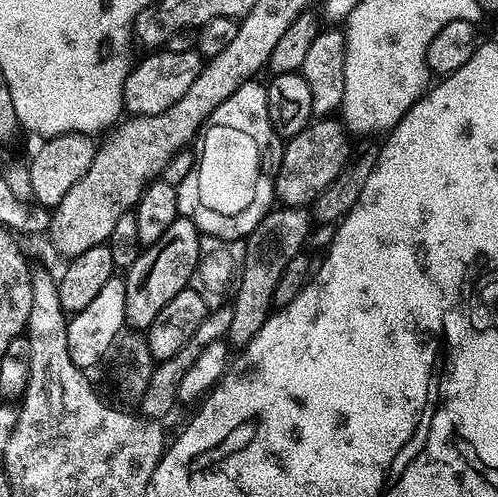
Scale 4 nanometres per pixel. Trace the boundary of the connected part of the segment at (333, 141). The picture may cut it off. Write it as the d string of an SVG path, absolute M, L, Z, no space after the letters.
M330 116L319 117L285 143L282 159L278 161L278 173L274 176L274 196L282 206L309 207L346 167L352 154L352 142L350 146L345 125L334 120Z

